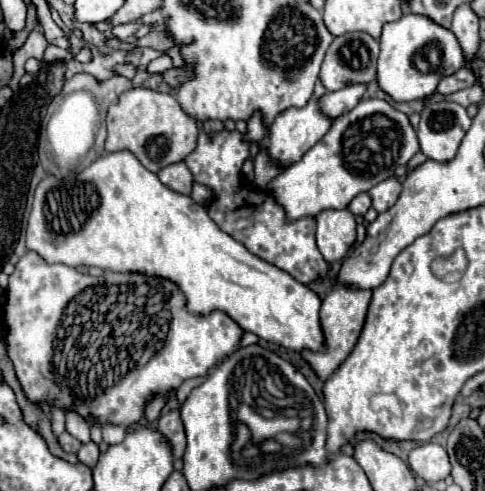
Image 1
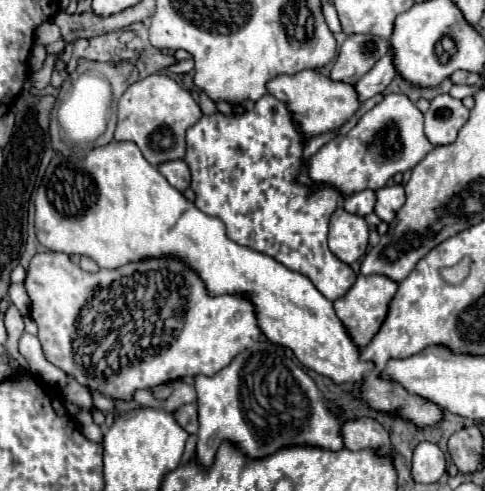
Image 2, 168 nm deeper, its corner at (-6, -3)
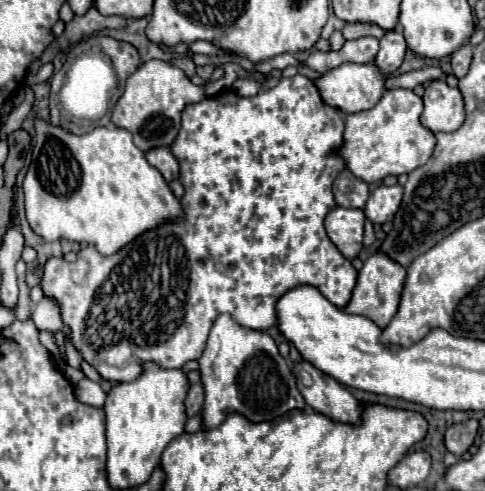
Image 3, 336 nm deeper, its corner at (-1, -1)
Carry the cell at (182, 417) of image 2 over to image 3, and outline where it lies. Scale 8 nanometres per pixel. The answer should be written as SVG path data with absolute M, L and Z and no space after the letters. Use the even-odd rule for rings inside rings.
M202 382L194 384L186 396L186 414L188 418L196 416L200 410L202 410L202 404L204 404L204 386Z

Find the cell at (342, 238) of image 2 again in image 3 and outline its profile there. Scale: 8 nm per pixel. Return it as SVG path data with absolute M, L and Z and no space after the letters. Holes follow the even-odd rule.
M336 206L326 216L326 232L336 248L348 258L356 258L362 250L362 234L364 234L364 212L356 208Z

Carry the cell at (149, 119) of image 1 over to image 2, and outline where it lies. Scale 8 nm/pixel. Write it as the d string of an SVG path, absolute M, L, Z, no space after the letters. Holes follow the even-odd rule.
M147 76L131 84L125 94L119 98L117 108L117 142L135 142L145 156L145 160L153 166L159 166L169 160L183 160L187 150L185 132L201 118L199 104L195 98L183 90L173 78L169 76Z

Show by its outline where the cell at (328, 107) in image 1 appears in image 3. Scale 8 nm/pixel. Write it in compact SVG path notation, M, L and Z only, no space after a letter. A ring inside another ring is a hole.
M390 30L384 34L384 38L380 40L380 52L376 56L376 64L378 68L386 74L386 76L392 76L396 74L396 70L400 68L402 60L404 60L404 54L406 54L406 40L402 36L402 32L396 32L396 30Z

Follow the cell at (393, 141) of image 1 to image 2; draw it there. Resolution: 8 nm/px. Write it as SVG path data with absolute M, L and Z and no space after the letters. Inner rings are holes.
M385 94L353 130L331 138L315 156L311 156L307 172L313 182L323 182L341 198L357 194L359 190L379 190L397 172L415 168L429 152L431 142L423 134L423 114L403 94Z

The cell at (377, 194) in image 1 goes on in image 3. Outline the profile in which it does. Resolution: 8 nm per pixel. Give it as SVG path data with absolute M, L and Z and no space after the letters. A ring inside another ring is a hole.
M400 184L378 186L378 188L374 188L374 192L368 198L368 202L364 206L364 214L366 214L366 218L370 218L376 224L384 224L394 218L400 202L402 202Z

